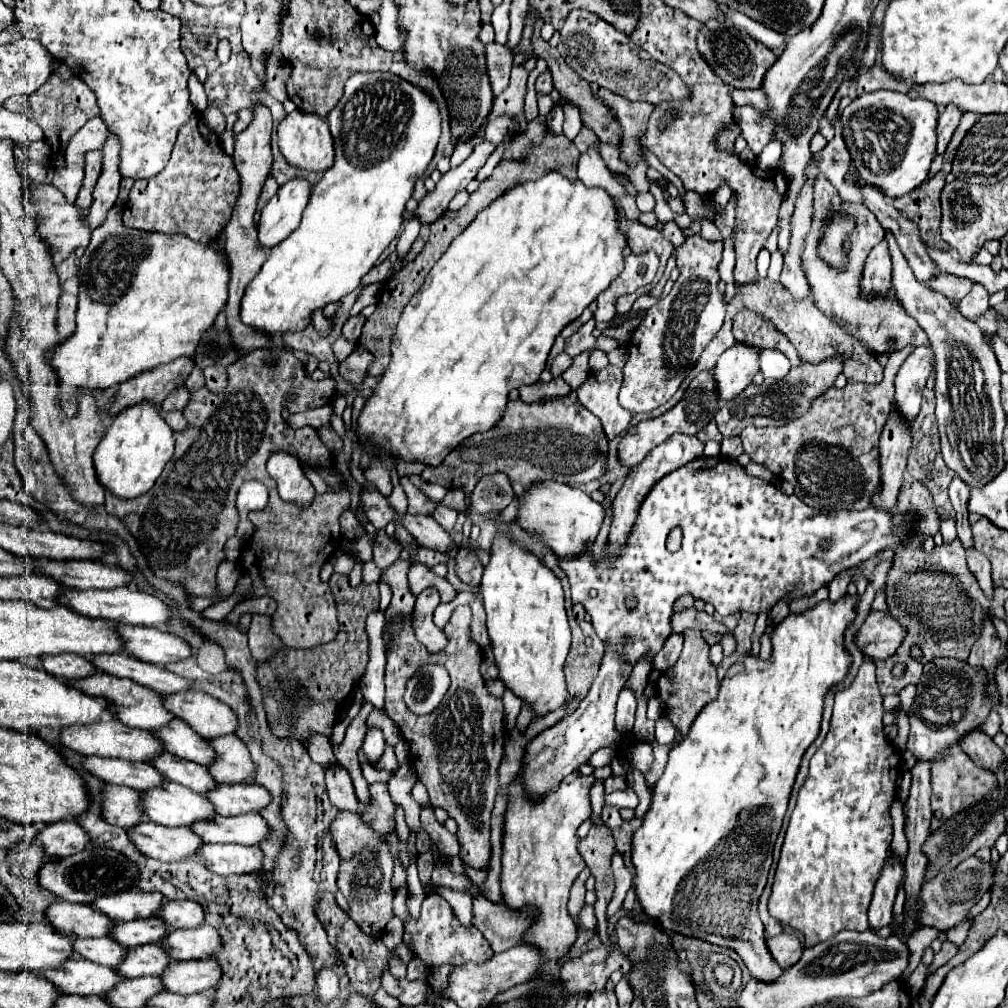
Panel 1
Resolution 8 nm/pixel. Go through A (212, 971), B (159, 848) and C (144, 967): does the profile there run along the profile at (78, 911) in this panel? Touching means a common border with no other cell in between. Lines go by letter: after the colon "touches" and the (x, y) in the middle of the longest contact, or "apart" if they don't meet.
A: apart
B: apart
C: apart

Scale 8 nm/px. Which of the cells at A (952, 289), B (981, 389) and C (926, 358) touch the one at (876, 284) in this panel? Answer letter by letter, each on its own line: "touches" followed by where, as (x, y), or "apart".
A: apart
B: touches (891, 262)
C: apart

